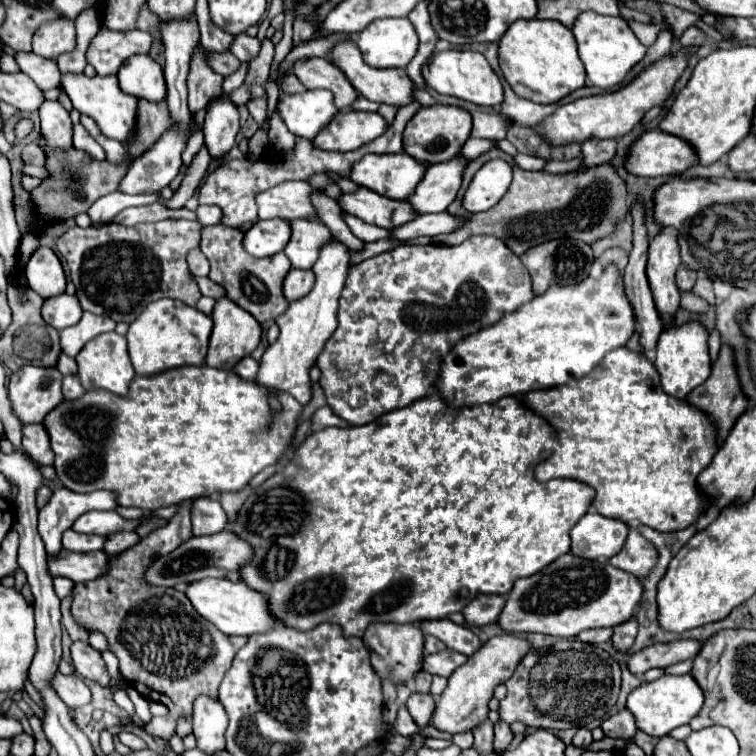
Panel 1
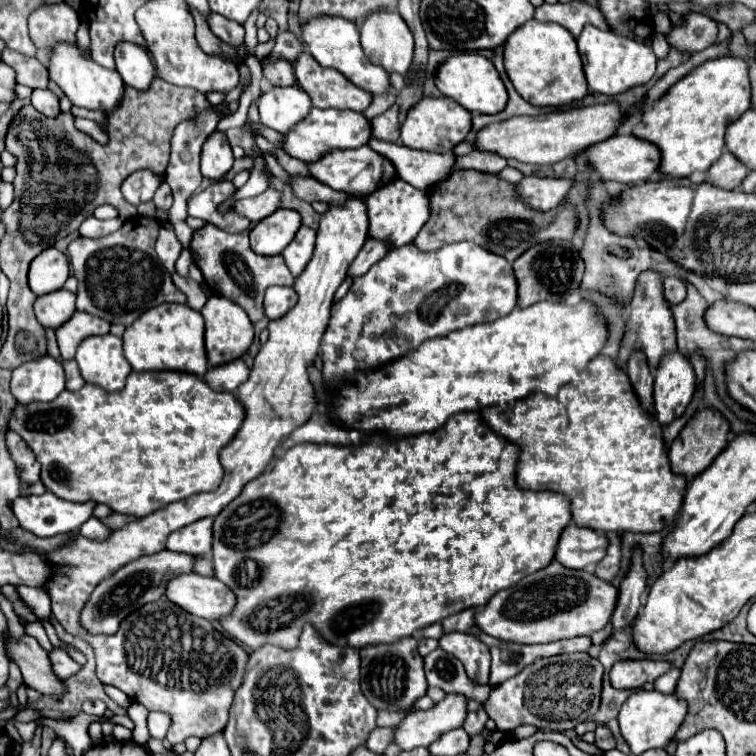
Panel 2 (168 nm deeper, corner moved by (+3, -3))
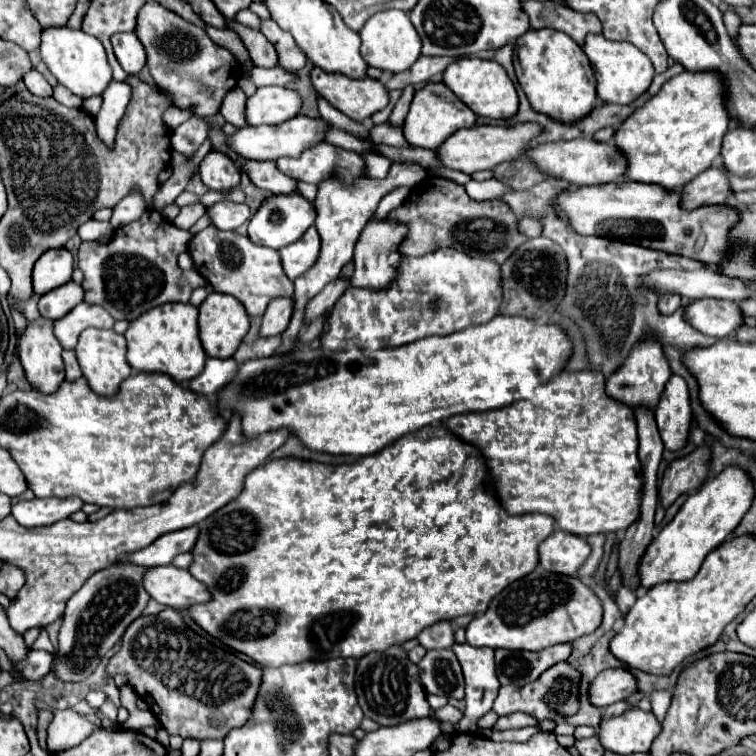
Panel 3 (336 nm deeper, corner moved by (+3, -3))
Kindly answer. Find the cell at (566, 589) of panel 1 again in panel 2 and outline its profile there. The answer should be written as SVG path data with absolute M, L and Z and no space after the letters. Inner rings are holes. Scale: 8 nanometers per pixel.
M552 561L538 573L526 575L514 587L494 595L478 613L476 625L502 641L522 645L550 643L578 635L592 635L606 627L618 601L618 589L588 571L576 571Z

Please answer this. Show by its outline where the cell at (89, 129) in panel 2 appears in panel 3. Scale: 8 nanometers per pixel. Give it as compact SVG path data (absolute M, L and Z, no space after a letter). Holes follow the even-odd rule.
M112 81L106 87L106 91L102 93L104 101L102 101L102 107L94 119L96 119L98 137L108 147L114 145L116 129L118 129L118 123L122 121L122 115L130 103L130 97L132 97L132 87L128 83L118 83L118 81Z

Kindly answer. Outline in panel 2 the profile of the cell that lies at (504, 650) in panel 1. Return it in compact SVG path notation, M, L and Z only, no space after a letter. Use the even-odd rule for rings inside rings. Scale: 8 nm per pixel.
M446 695L440 703L426 711L410 713L398 727L394 741L410 751L414 747L428 747L444 733L462 727L466 719L468 699L462 695Z

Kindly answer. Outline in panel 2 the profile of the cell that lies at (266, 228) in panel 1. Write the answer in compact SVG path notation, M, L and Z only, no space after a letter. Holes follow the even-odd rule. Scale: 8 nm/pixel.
M292 209L274 211L270 217L258 221L250 231L250 247L258 255L280 255L294 239L300 227L300 215Z

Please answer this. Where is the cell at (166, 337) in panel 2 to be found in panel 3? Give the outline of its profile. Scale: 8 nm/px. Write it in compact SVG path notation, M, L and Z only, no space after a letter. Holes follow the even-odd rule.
M166 303L142 313L124 333L128 341L128 363L140 373L164 373L186 383L204 369L206 353L198 339L198 309L190 303Z

